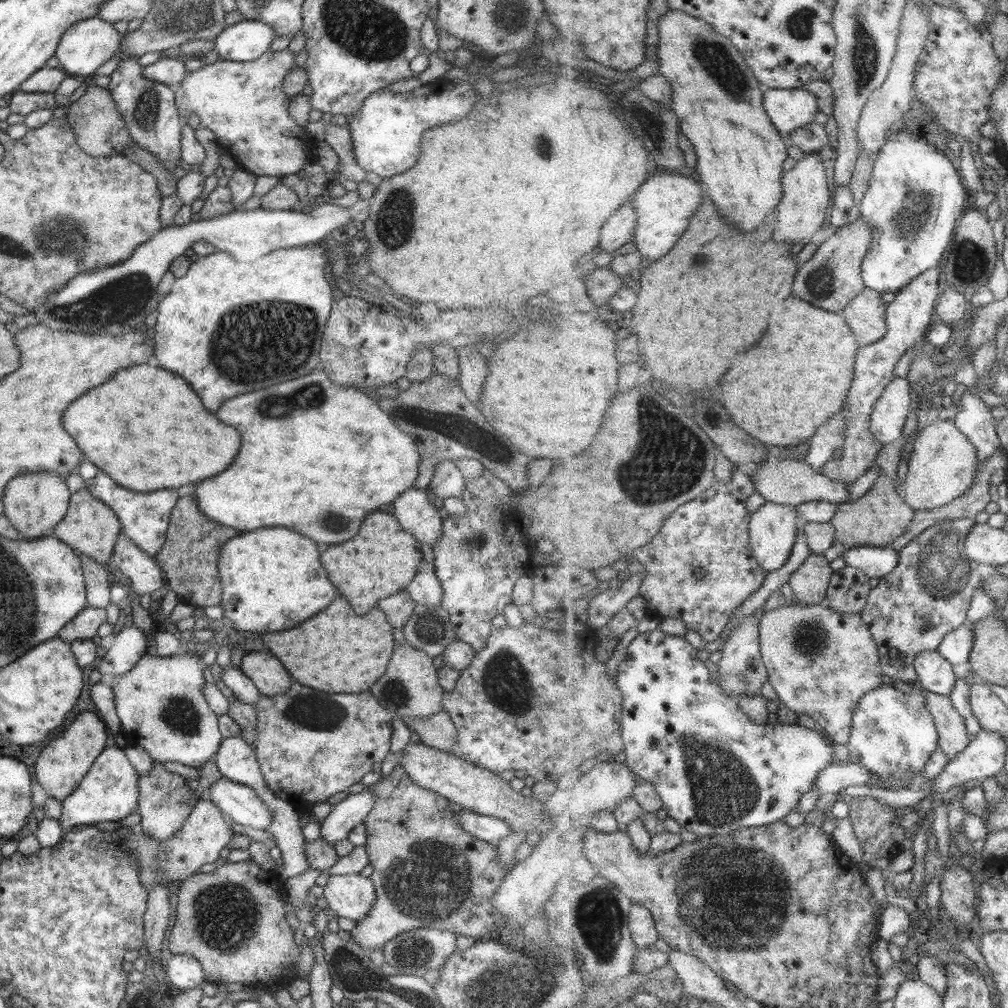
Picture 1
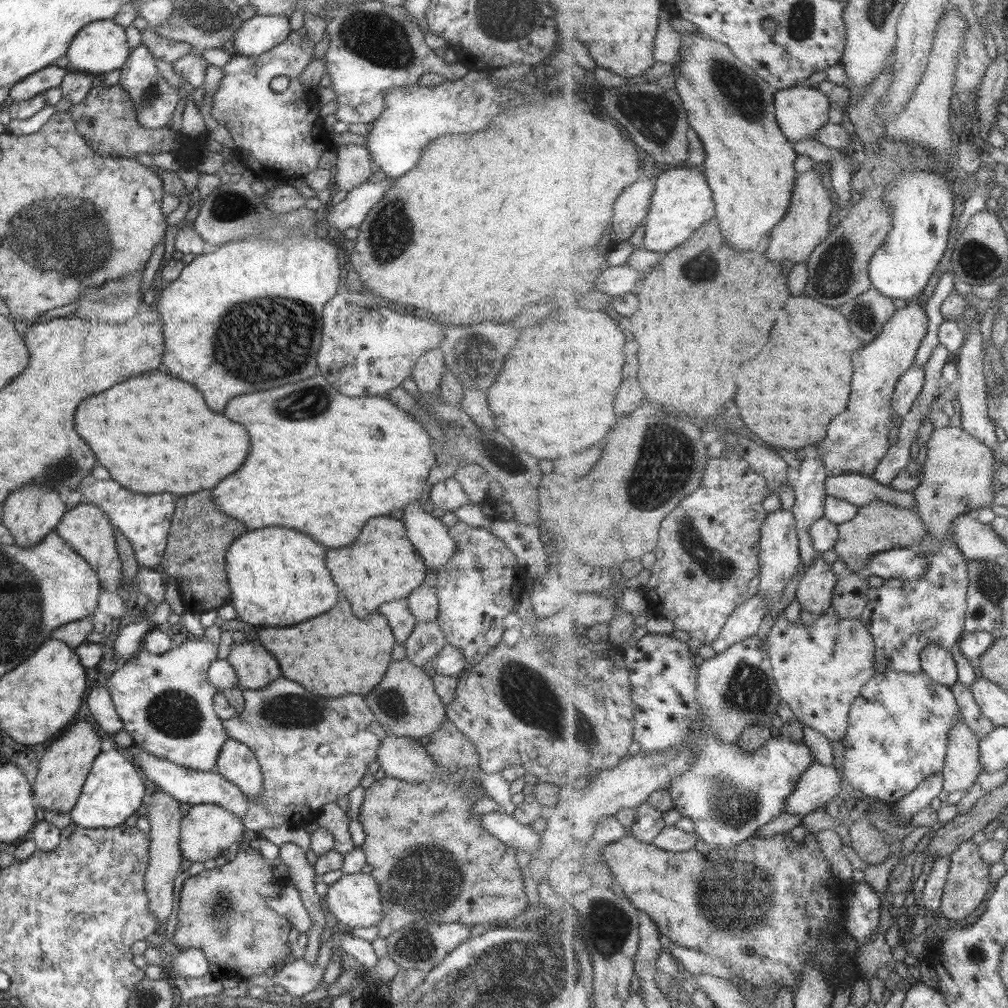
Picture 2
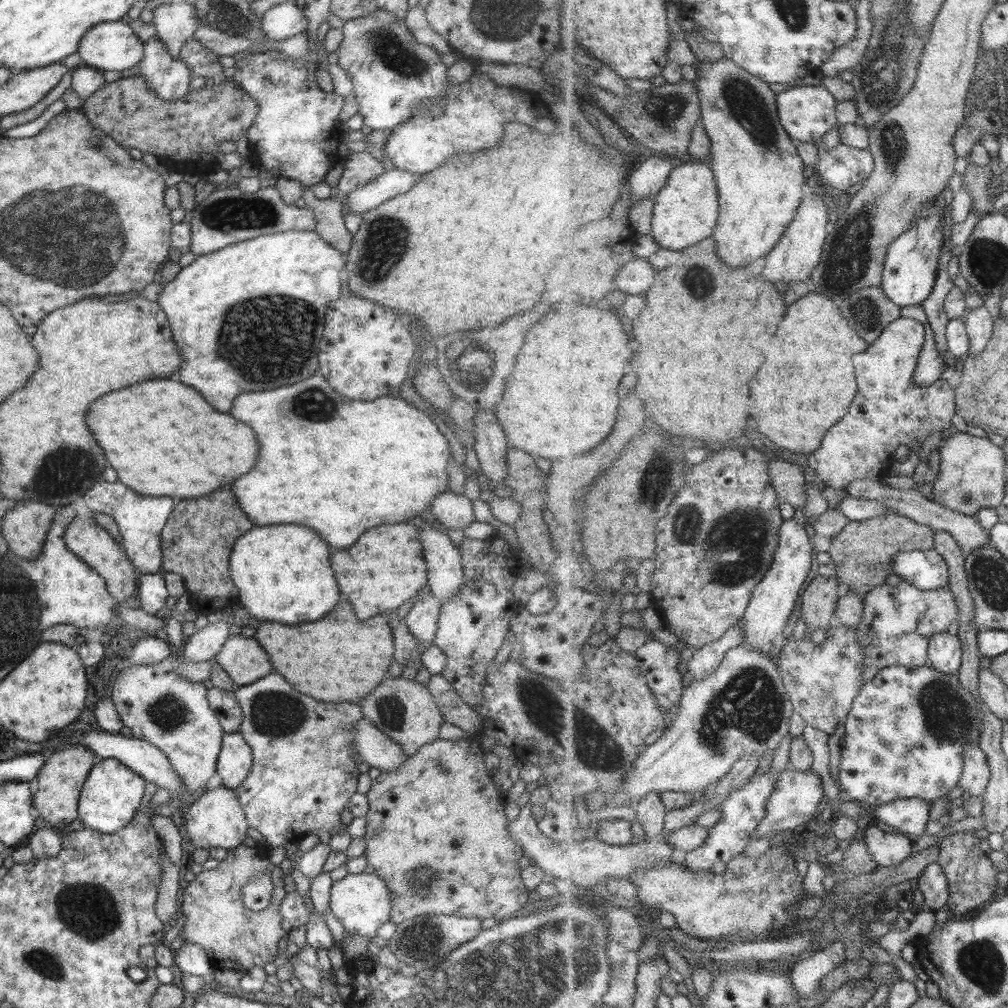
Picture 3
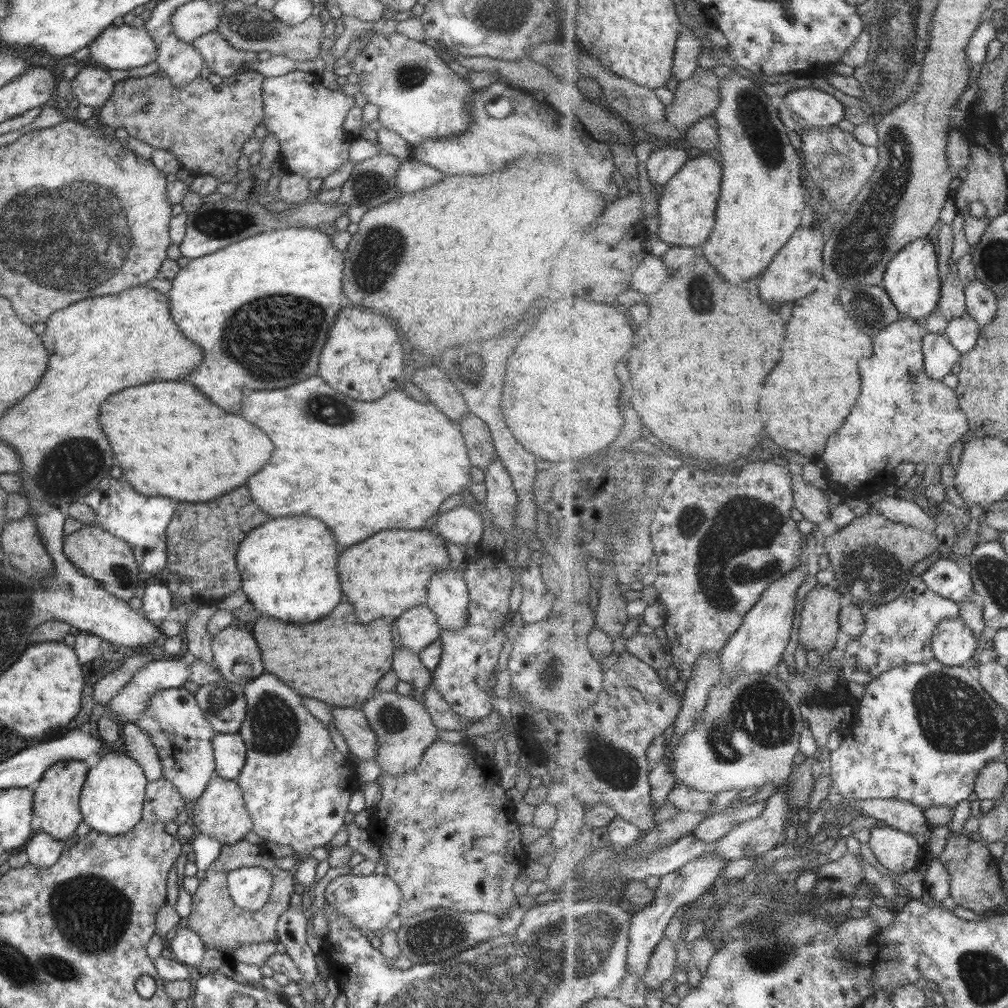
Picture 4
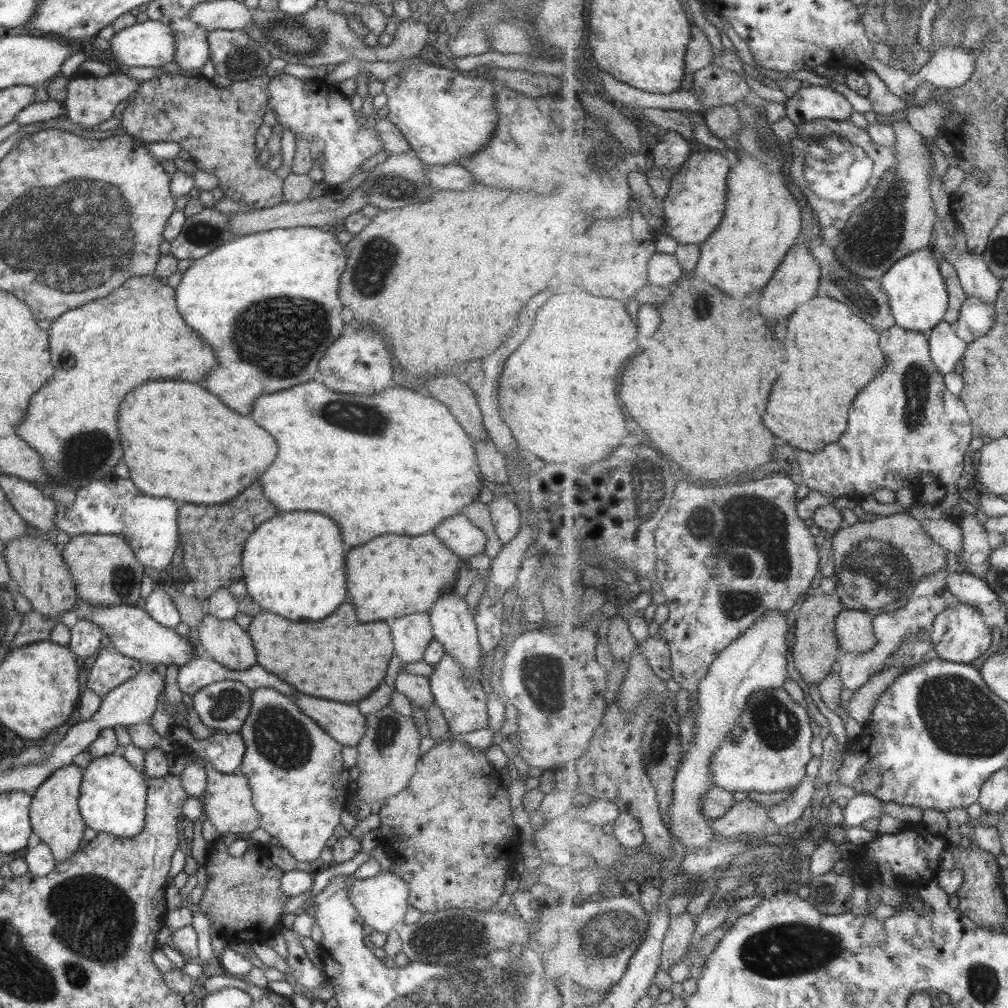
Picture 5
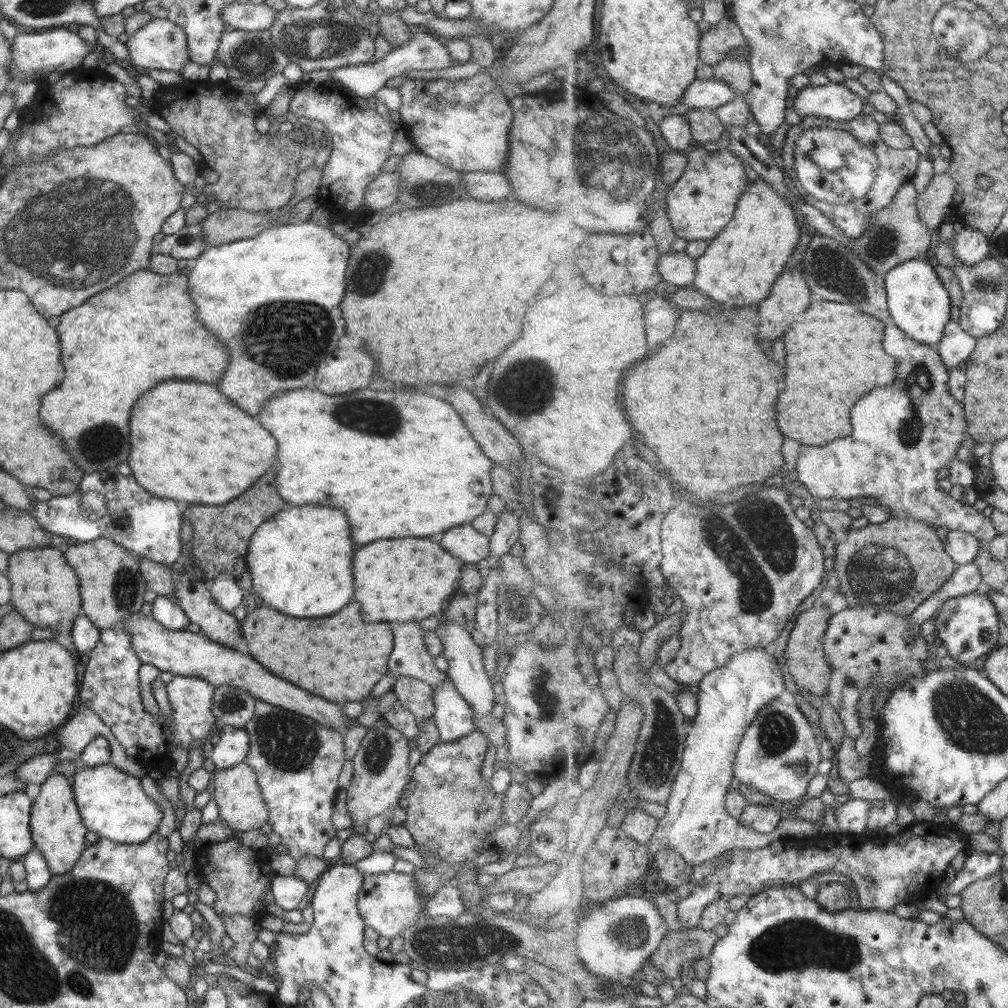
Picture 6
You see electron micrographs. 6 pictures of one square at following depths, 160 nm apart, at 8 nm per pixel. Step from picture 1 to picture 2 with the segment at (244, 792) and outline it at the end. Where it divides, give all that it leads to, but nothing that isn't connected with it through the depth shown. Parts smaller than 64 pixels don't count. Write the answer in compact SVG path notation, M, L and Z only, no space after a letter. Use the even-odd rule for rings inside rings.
M130 745L127 749L129 750L127 757L135 764L138 776L146 784L153 784L154 788L159 788L161 792L169 794L175 802L186 803L191 807L197 804L213 804L241 819L247 815L248 798L241 794L233 784L216 774L214 770L207 772L191 771L176 766L166 759L157 759L153 757L153 754L147 754L138 746Z

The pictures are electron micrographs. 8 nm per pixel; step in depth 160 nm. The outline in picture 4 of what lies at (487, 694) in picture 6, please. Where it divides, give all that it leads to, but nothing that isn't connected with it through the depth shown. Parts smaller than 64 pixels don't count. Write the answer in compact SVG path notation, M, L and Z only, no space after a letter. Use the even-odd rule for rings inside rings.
M450 565L435 572L427 584L425 605L436 614L439 630L461 628L468 605L468 590L462 574Z

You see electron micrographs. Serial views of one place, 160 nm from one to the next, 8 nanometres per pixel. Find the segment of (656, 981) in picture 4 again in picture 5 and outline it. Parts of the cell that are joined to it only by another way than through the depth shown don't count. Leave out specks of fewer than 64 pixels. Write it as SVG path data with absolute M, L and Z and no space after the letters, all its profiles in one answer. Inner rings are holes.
M689 912L670 917L670 930L664 940L664 949L661 955L660 969L669 972L669 968L688 954L692 946L697 922L693 922Z

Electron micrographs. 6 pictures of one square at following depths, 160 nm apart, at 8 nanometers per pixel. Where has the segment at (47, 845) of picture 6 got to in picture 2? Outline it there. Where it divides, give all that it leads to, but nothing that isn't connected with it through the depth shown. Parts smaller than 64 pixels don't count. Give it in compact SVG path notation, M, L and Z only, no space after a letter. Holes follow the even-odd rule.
M86 721L71 726L59 740L55 740L45 756L39 760L37 776L31 786L34 799L43 810L54 813L69 813L75 806L82 785L91 769L94 759L100 753L100 738L95 728Z

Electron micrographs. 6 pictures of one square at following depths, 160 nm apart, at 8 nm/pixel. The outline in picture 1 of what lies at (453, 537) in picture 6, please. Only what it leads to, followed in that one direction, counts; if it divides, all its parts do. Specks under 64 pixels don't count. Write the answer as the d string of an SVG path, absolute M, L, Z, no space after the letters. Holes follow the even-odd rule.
M441 461L433 471L428 488L433 496L449 498L455 496L460 498L464 489L465 480L453 461Z

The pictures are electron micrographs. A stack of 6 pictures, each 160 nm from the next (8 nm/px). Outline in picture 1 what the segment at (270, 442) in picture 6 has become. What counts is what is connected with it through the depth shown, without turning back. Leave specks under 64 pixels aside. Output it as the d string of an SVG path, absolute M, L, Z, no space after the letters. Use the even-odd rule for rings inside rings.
M147 364L113 372L105 384L73 400L60 423L91 464L133 492L179 488L215 476L231 464L239 448L239 434L207 414L181 378Z

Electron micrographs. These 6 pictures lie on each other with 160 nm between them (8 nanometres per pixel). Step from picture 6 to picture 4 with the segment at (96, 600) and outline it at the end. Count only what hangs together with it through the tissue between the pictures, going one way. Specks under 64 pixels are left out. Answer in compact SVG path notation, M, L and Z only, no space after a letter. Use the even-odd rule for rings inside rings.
M82 525L63 539L62 552L82 573L83 576L98 580L102 587L115 598L128 601L135 592L138 577L142 575L133 558L131 549L124 540L116 539L99 526Z

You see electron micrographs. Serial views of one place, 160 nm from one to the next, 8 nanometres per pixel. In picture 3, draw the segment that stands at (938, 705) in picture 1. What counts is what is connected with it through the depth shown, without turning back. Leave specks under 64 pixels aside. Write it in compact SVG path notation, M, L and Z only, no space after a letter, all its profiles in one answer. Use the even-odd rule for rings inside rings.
M967 745L964 750L965 768L960 786L973 797L983 798L991 782L991 765L979 745Z

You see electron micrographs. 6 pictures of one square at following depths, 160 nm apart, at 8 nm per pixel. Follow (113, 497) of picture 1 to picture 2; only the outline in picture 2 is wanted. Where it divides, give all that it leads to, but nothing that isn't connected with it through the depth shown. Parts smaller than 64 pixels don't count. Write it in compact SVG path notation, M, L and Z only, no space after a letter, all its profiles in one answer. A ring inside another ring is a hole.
M94 480L92 484L81 488L82 500L98 506L112 526L119 530L130 542L136 563L145 568L157 566L163 560L166 538L170 527L170 518L174 513L177 496L171 494L141 494L127 492L113 480Z

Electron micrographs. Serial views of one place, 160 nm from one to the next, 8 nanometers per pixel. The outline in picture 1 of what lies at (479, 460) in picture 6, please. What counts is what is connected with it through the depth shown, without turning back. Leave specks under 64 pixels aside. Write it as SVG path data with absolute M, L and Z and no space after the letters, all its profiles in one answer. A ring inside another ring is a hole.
M315 370L313 373L307 374L307 376L303 376L303 378L297 378L297 380L289 380L289 382L283 382L283 384L275 384L275 386L269 386L269 388L259 390L259 392L249 392L249 394L233 396L233 398L229 398L227 402L223 402L223 404L219 406L219 410L215 412L215 416L217 416L219 422L223 422L223 424L227 424L227 426L231 426L231 428L235 428L235 430L239 432L241 446L239 446L239 452L237 452L235 460L229 464L227 470L223 470L221 474L211 476L211 478L201 480L199 484L195 484L195 488L193 488L193 498L195 499L198 511L203 516L223 526L237 528L237 530L241 530L241 532L249 532L249 530L255 530L255 528L259 528L259 526L261 526L261 528L283 526L283 528L291 528L291 530L299 532L301 536L311 538L313 542L321 542L321 544L343 542L343 540L349 540L349 538L359 530L361 520L363 520L371 510L377 510L379 506L389 504L399 492L413 487L413 481L417 476L418 454L415 450L415 445L412 443L412 438L399 431L399 429L391 423L391 420L387 418L385 412L379 410L376 401L371 399L371 396L365 395L364 390L336 385L323 371ZM309 384L311 385L309 386ZM303 386L306 387L303 388ZM301 388L303 390L301 390ZM297 390L301 391L297 392ZM295 392L297 393L295 394ZM293 394L295 394L294 397ZM265 396L268 397L265 399ZM275 396L281 396L281 398ZM284 398L289 400L287 405L285 404ZM293 398L296 404L293 402ZM320 403L321 406L318 406ZM307 405L315 408L306 408ZM274 406L277 406L277 410L276 408L274 410ZM278 406L281 406L281 416L277 416L277 418L267 418L267 415L264 416L265 413L268 414L269 412L269 417L274 417L274 415L278 413ZM299 406L304 408L299 408Z

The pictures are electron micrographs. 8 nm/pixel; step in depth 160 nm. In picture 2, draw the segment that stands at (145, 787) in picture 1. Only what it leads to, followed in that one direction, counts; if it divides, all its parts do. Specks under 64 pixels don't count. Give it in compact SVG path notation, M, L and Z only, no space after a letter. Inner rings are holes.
M153 788L145 816L149 822L149 849L148 861L143 875L144 893L147 896L147 905L149 905L149 913L156 918L158 924L163 924L165 918L171 914L173 910L173 879L177 870L179 870L179 862L181 855L179 852L179 832L180 822L182 819L179 812L179 802L175 802L169 794L161 792L159 788Z

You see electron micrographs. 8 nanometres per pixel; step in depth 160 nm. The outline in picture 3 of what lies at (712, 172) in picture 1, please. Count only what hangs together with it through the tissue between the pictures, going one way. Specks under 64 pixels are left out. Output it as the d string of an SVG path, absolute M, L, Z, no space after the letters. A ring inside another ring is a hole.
M726 56L706 63L699 60L696 68L698 77L693 82L697 85L701 99L701 122L705 125L712 142L709 165L714 169L720 198L715 240L719 256L723 256L723 260L727 260L731 268L737 268L751 264L761 256L765 259L793 222L804 198L803 170L806 164L798 153L794 139L782 125L778 113L778 95L769 88L769 83L753 76L747 69L741 68Z

